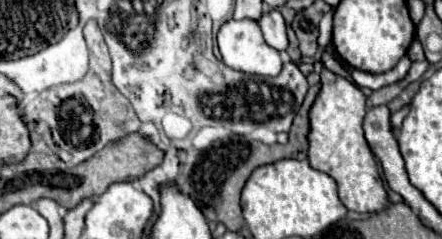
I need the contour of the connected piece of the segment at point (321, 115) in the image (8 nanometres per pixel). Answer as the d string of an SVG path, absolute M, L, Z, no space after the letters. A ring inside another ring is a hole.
M328 69L320 73L320 91L308 111L308 163L328 173L338 183L338 195L346 209L380 211L386 207L386 191L382 187L374 155L364 139L362 119L366 113L366 97L358 85Z

